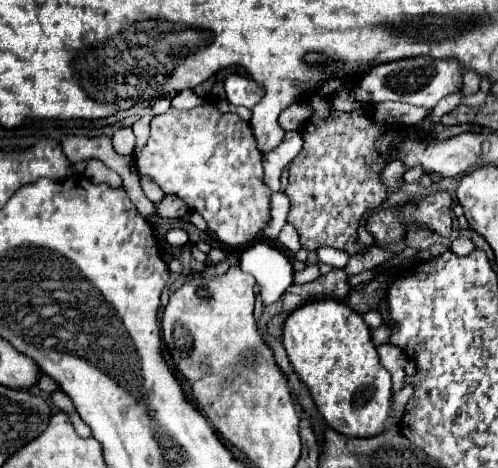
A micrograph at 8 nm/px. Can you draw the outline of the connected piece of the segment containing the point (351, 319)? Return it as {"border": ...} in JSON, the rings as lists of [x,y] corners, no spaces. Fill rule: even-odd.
{"border":[[[335,299],[305,303],[287,317],[283,347],[331,429],[347,437],[375,437],[383,431],[391,411],[391,375],[379,365],[369,327],[359,313]]]}

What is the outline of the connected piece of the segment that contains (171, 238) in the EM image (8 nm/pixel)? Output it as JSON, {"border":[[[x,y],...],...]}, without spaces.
{"border":[[[171,229],[171,231],[165,235],[165,241],[167,241],[169,245],[173,245],[173,247],[183,247],[183,245],[187,243],[187,239],[189,239],[189,235],[187,235],[185,229]]]}

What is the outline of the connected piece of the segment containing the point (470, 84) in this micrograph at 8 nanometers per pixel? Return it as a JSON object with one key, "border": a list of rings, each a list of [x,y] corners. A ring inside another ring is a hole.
{"border":[[[465,71],[463,73],[463,95],[471,95],[479,91],[479,75],[475,75],[475,71]]]}

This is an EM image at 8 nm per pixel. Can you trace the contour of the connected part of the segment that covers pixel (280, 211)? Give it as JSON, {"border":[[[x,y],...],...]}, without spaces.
{"border":[[[283,191],[273,193],[271,201],[269,201],[269,221],[263,227],[261,235],[267,237],[267,239],[275,239],[279,235],[281,227],[285,225],[287,211],[289,211],[289,199],[287,199],[287,195]]]}

